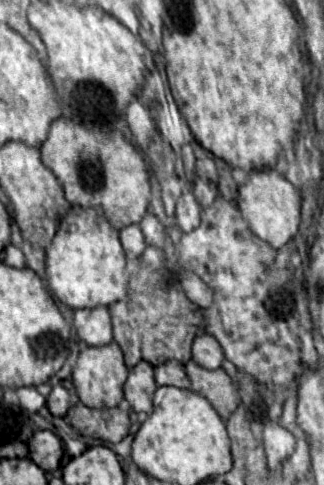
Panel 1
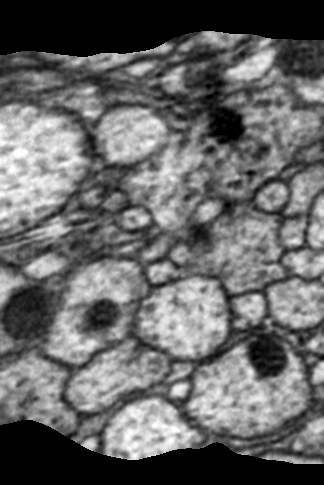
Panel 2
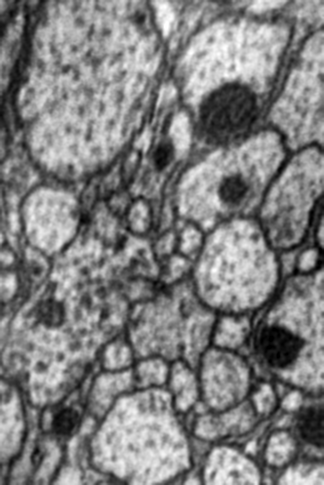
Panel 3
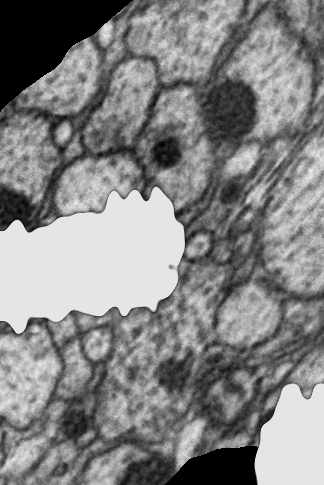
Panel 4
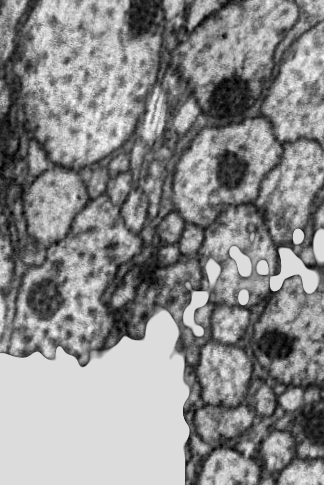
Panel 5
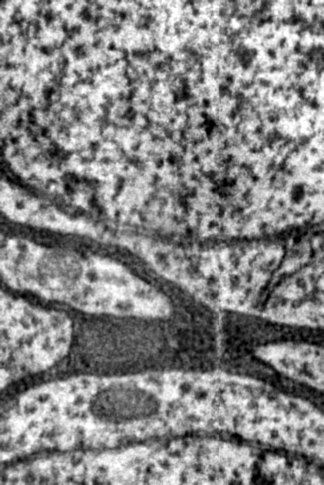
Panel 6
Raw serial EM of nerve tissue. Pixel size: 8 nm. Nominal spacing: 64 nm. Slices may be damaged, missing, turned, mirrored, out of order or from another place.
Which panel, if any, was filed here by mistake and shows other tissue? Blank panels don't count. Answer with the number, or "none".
6

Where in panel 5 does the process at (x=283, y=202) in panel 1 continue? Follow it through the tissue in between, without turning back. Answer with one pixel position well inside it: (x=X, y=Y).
(x=51, y=201)

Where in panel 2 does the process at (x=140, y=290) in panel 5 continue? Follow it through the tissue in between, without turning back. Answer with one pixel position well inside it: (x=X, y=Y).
(x=241, y=235)

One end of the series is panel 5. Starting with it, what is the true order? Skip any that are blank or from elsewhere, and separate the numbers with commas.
5, 1, 2, 4, 3

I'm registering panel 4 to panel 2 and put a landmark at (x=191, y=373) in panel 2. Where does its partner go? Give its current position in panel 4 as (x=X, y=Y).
(x=63, y=152)

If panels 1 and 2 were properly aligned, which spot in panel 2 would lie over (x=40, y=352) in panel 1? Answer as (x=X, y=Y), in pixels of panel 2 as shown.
(x=273, y=363)

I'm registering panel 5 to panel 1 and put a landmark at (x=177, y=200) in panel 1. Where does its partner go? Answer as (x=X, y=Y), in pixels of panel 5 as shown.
(x=146, y=200)

